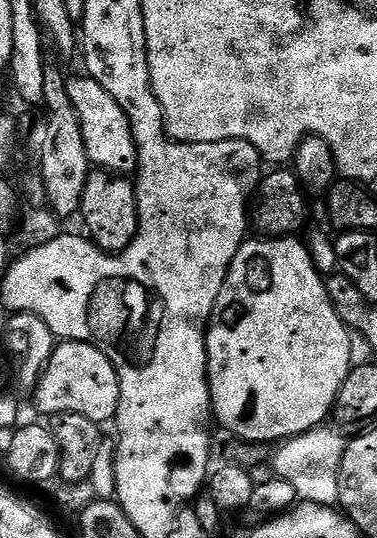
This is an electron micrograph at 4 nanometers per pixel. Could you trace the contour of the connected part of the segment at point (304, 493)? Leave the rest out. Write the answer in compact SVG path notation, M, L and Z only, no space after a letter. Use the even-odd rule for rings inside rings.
M328 427L311 428L301 436L283 441L277 447L280 449L274 452L270 460L270 465L272 464L273 470L276 471L273 472L275 479L290 482L290 486L294 486L297 497L305 505L336 506L340 503L340 467L344 451L348 449L348 440L340 437L341 433L335 427L332 427L333 429Z

